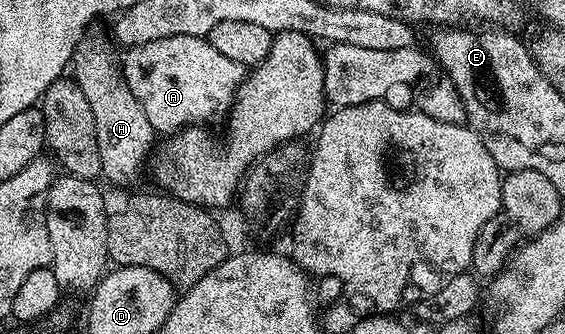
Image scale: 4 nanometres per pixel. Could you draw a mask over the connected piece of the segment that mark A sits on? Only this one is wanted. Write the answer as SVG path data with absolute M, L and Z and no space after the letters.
M197 35L188 37L160 37L160 41L148 41L125 52L120 66L132 89L132 97L140 101L140 109L155 132L173 133L183 127L202 125L205 119L229 112L234 95L248 74L247 68L236 61L223 57L212 49L209 38Z

